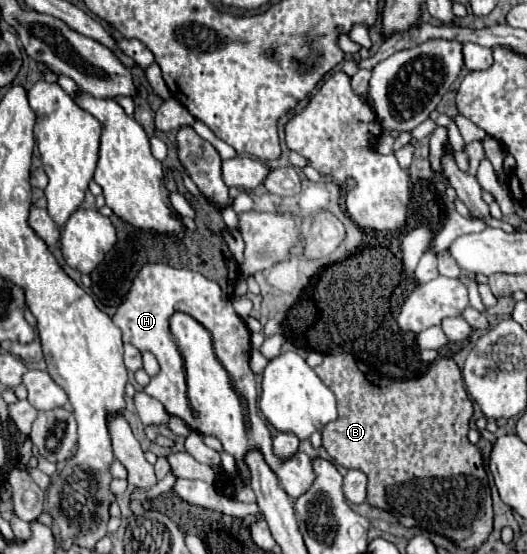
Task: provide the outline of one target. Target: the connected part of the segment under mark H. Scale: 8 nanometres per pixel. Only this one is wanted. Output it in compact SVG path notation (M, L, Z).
M145 265L137 277L133 279L133 285L125 297L125 301L119 305L113 323L121 329L123 333L123 341L135 345L141 351L149 351L157 357L161 371L157 373L157 377L151 379L151 383L145 387L145 393L159 399L169 415L175 415L179 419L183 419L189 427L197 425L197 419L191 411L189 399L187 399L187 383L185 383L185 371L183 371L183 357L173 341L173 335L169 333L169 317L175 311L183 311L191 317L195 317L213 337L213 349L217 359L223 363L223 367L227 369L231 383L235 387L235 391L245 399L247 403L247 421L249 421L249 431L251 431L251 447L257 447L263 451L265 461L269 463L269 467L275 471L281 487L285 489L285 493L295 501L299 499L299 495L305 495L313 481L315 481L315 471L313 471L313 463L305 453L297 453L291 459L277 459L273 455L271 449L271 433L267 423L259 417L257 413L257 383L255 383L255 375L249 367L249 351L251 351L251 341L249 341L249 329L245 325L245 321L233 311L231 301L221 297L221 287L211 281L205 279L201 273L191 271L191 269L177 269L171 265Z

